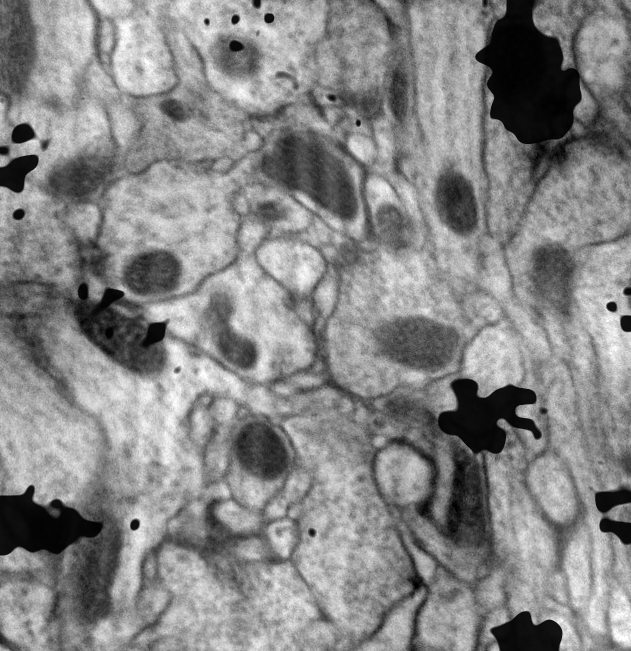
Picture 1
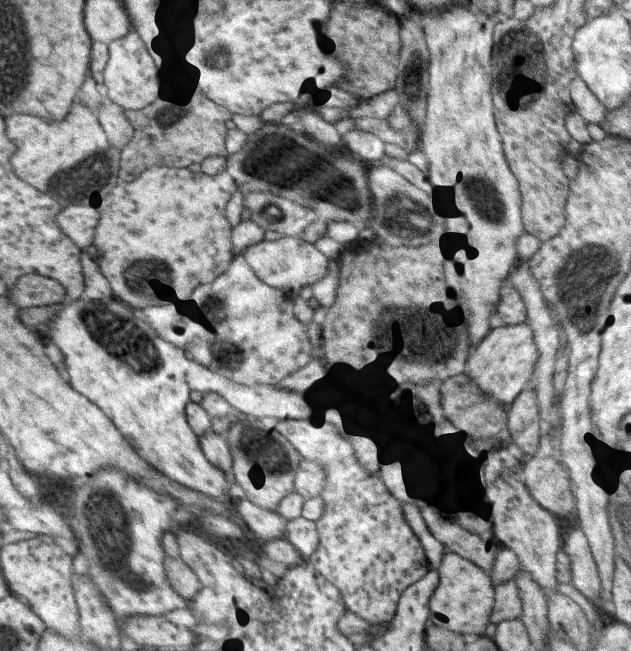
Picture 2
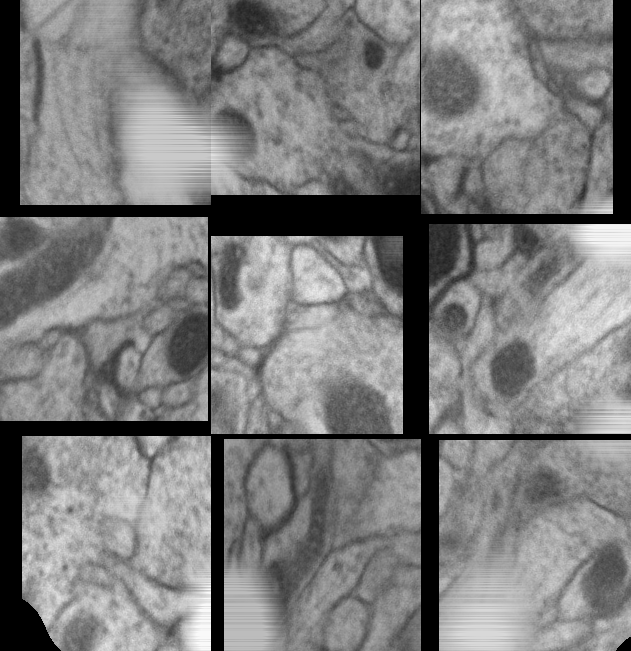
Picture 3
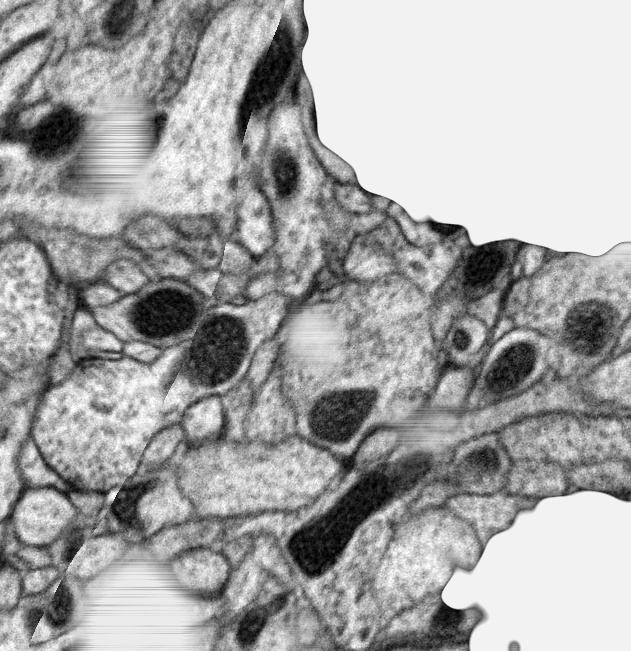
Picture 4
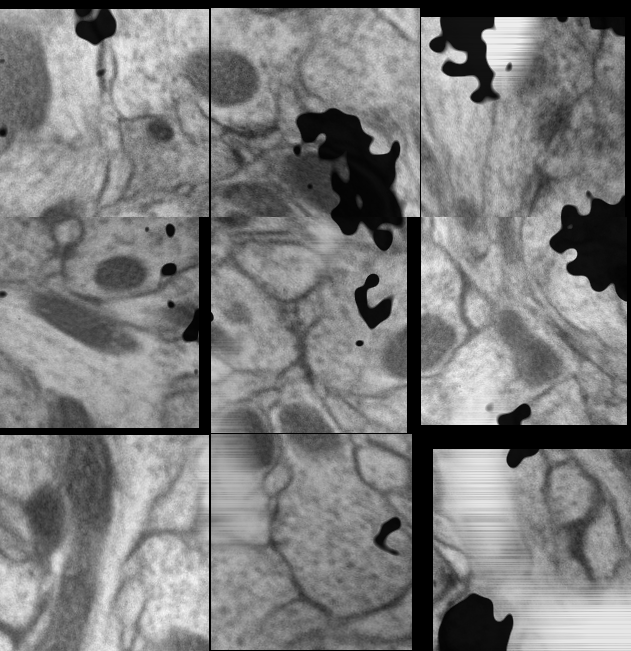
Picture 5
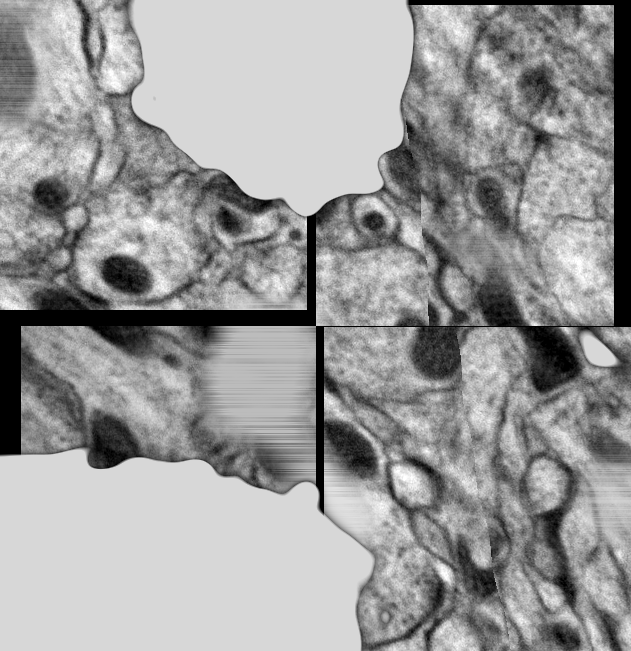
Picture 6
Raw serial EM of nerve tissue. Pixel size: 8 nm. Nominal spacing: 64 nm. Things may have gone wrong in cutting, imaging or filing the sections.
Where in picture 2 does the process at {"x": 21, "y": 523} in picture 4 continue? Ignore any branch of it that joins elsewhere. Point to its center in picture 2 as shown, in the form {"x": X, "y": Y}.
{"x": 463, "y": 604}

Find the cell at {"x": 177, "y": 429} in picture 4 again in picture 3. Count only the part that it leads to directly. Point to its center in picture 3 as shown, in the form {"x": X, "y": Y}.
{"x": 252, "y": 551}

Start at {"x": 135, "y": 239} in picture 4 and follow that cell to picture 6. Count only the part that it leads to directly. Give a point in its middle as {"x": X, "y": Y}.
{"x": 208, "y": 435}

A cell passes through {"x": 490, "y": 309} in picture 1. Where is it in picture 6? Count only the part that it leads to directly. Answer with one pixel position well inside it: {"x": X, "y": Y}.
{"x": 457, "y": 287}

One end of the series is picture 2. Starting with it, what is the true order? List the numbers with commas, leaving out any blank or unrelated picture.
2, 1, 3, 5, 6, 4

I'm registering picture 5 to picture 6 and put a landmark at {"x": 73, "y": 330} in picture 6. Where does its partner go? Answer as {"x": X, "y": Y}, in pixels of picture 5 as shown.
{"x": 30, "y": 325}

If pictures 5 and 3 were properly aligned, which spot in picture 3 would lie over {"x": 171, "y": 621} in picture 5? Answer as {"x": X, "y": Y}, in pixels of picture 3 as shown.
{"x": 22, "y": 415}

